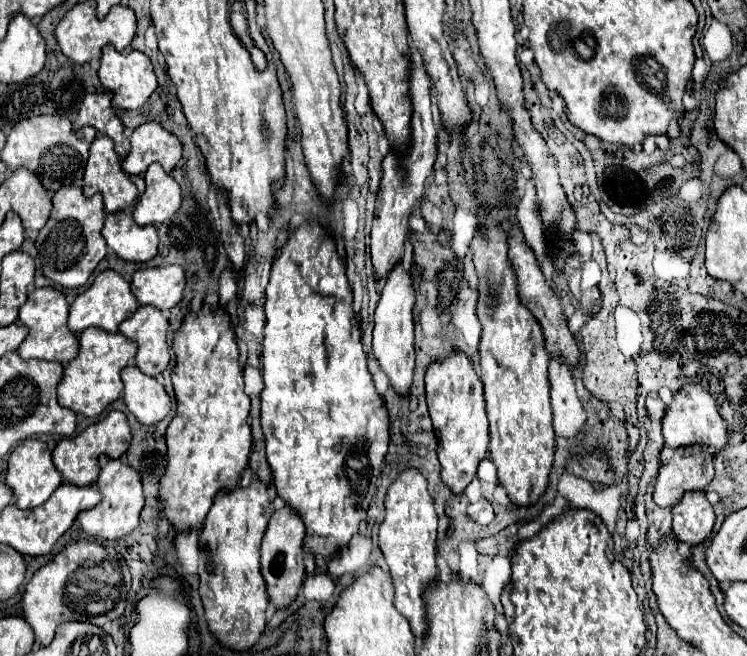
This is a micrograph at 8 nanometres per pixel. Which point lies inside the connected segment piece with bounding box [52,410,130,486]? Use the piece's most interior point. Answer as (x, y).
(76, 457)

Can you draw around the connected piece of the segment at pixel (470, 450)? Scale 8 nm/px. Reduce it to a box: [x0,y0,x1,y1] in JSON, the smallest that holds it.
[426,352,488,494]

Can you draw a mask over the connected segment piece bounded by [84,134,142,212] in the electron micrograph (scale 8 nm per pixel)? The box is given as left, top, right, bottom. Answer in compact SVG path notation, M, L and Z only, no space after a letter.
M100 134L92 146L90 146L90 158L86 164L86 172L84 172L84 194L92 196L96 192L100 192L104 196L104 208L108 212L118 212L118 210L126 210L130 206L136 204L138 196L142 194L142 188L136 182L138 176L130 176L122 170L120 166L120 156L114 150L114 142L108 140L108 136Z

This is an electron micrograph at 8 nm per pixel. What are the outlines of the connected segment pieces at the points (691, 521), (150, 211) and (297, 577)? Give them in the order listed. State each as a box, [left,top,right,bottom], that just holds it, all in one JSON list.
[[672,492,714,546],[134,164,182,224],[262,506,304,610]]

